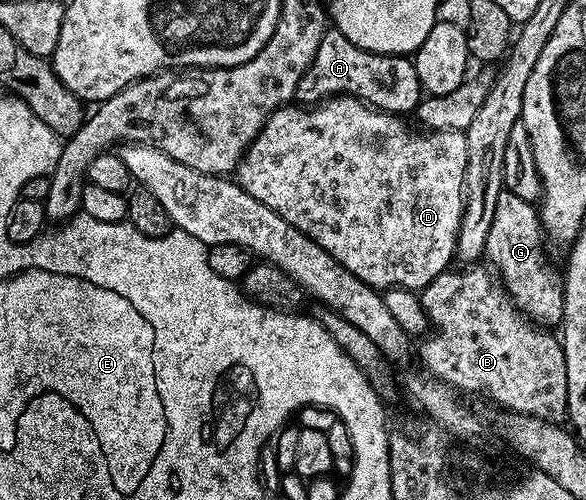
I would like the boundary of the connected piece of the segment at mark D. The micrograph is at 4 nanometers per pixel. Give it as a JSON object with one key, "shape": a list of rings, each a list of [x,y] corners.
{"shape":[[[348,94],[324,99],[308,108],[301,104],[282,106],[268,118],[257,139],[249,145],[249,149],[246,150],[236,168],[235,181],[251,196],[255,196],[255,200],[267,204],[271,212],[283,216],[287,224],[291,224],[299,232],[306,234],[312,242],[322,246],[331,256],[335,256],[335,260],[339,260],[339,264],[343,264],[347,272],[351,272],[356,278],[372,286],[374,290],[384,292],[400,288],[420,292],[427,284],[431,284],[431,280],[435,280],[435,276],[444,274],[450,269],[457,253],[457,233],[465,207],[463,191],[467,172],[467,140],[460,130],[422,132],[420,129],[412,130],[405,121],[404,117],[387,114],[384,110],[376,109],[359,98],[349,97]]]}

